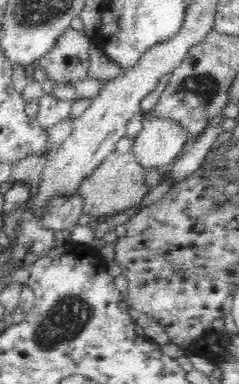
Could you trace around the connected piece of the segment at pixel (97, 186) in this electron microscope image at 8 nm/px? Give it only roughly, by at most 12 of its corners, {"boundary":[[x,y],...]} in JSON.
{"boundary":[[111,152],[80,184],[84,213],[130,210],[148,194],[144,167]]}

